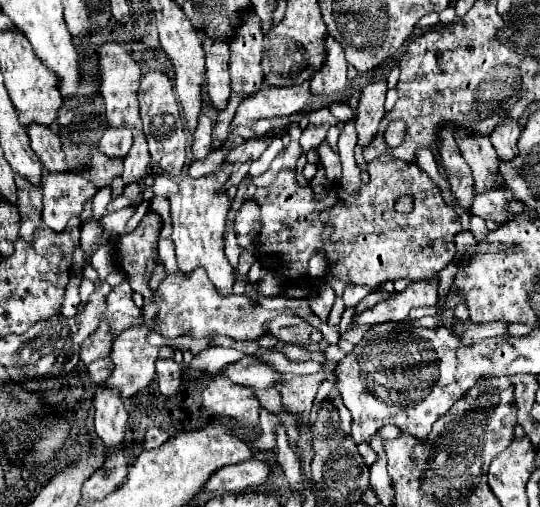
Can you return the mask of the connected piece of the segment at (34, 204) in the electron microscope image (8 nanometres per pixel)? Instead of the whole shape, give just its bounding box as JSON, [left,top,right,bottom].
[16,176,42,238]

